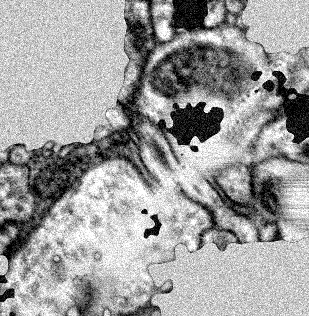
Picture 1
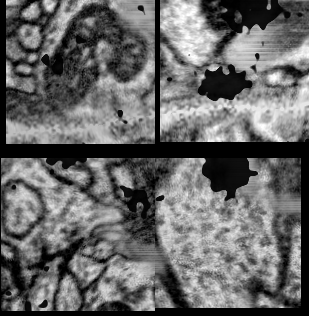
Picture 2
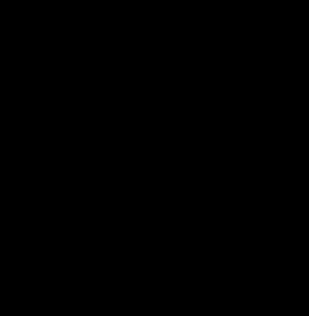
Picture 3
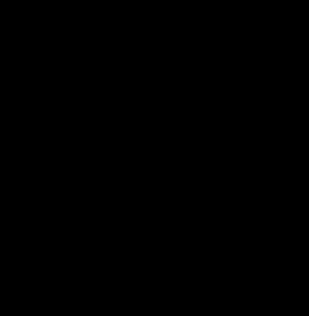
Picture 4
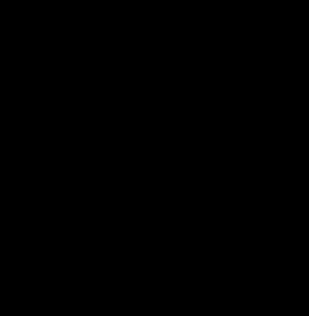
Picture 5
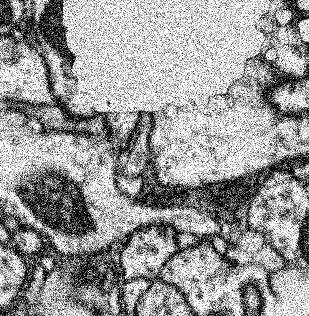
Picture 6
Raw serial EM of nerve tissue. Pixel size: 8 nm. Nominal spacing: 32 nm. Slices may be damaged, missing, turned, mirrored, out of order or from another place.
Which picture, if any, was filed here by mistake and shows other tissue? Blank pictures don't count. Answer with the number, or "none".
none

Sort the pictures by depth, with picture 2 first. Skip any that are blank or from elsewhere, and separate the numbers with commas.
2, 1, 6

